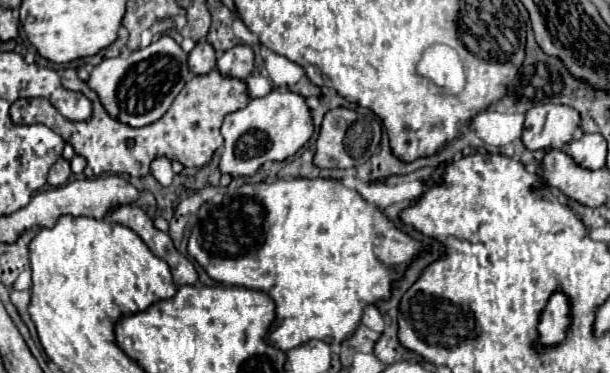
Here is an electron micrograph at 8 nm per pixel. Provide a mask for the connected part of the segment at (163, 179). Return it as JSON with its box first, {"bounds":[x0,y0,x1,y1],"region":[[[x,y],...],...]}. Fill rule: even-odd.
{"bounds":[150,158,174,186],"region":[[[154,158],[152,164],[150,164],[150,172],[162,186],[168,186],[172,182],[172,178],[174,178],[172,164],[170,164],[168,158]]]}

